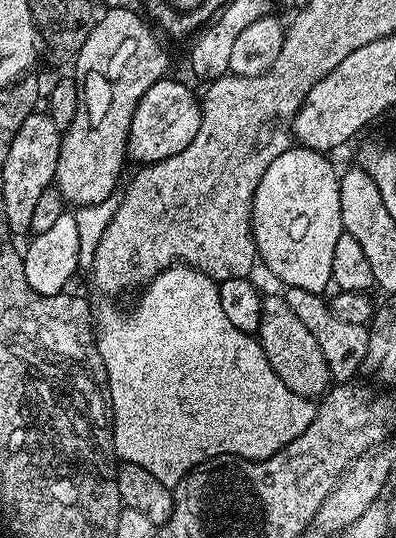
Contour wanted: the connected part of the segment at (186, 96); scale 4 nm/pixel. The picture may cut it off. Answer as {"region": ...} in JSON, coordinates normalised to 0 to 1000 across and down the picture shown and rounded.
{"region":[[[412,147],[384,154],[384,162],[364,169],[333,214],[318,288],[331,301],[348,299],[351,309],[389,307],[396,299],[412,299],[465,281],[465,273],[475,273],[475,266],[495,258],[495,243],[505,243],[510,199],[503,182],[495,173],[490,180],[487,169],[475,160],[429,149]]]}

